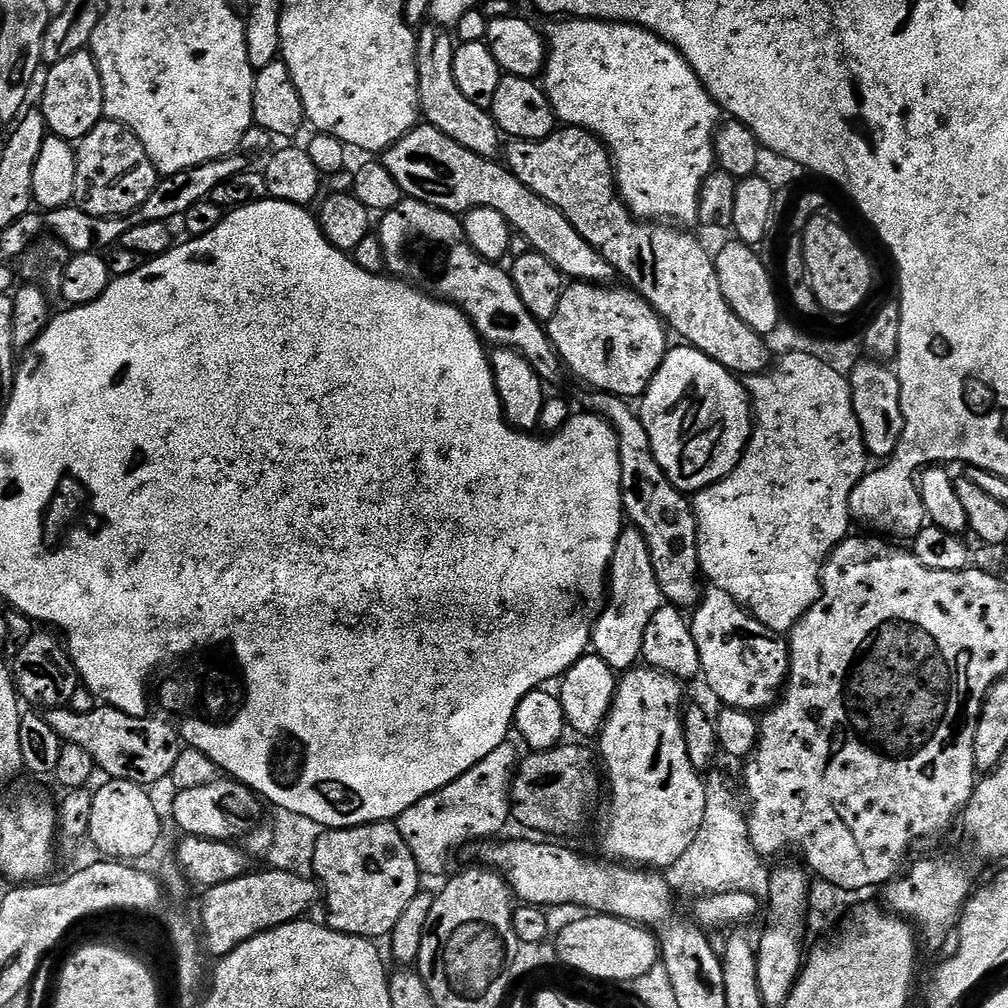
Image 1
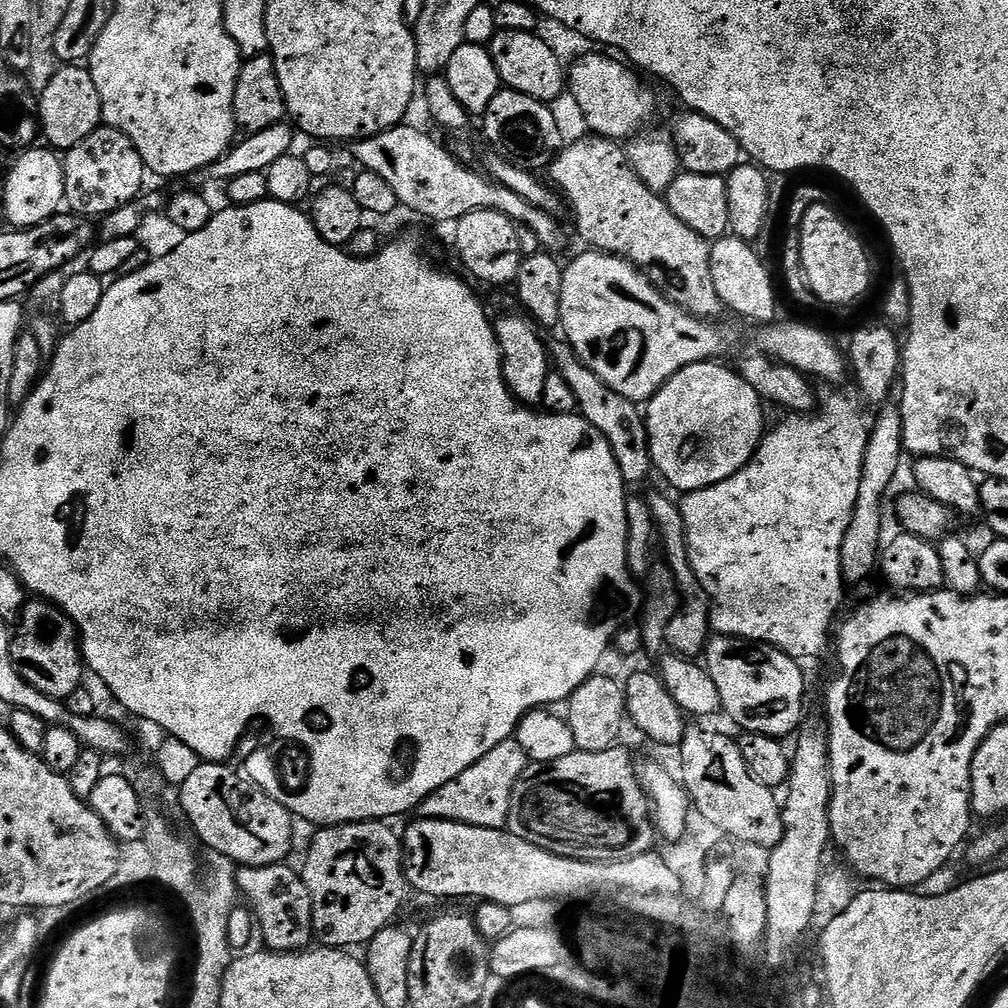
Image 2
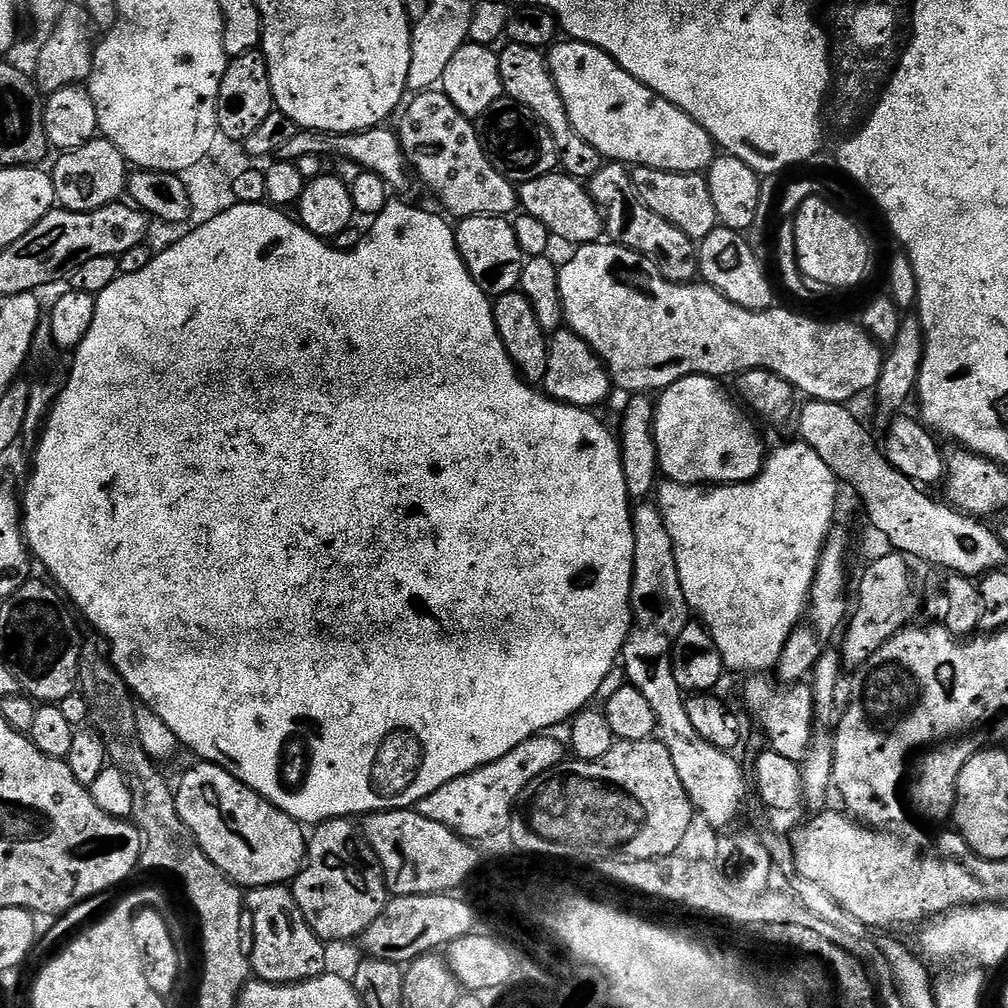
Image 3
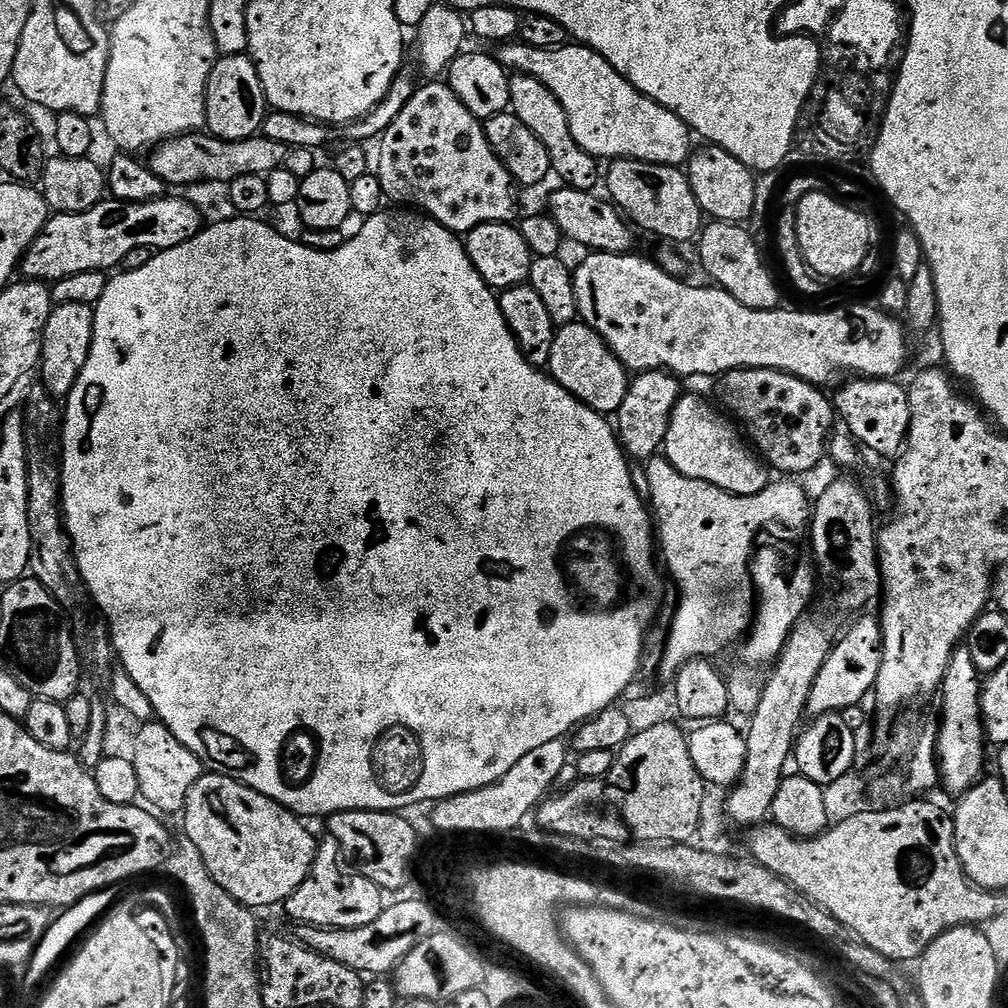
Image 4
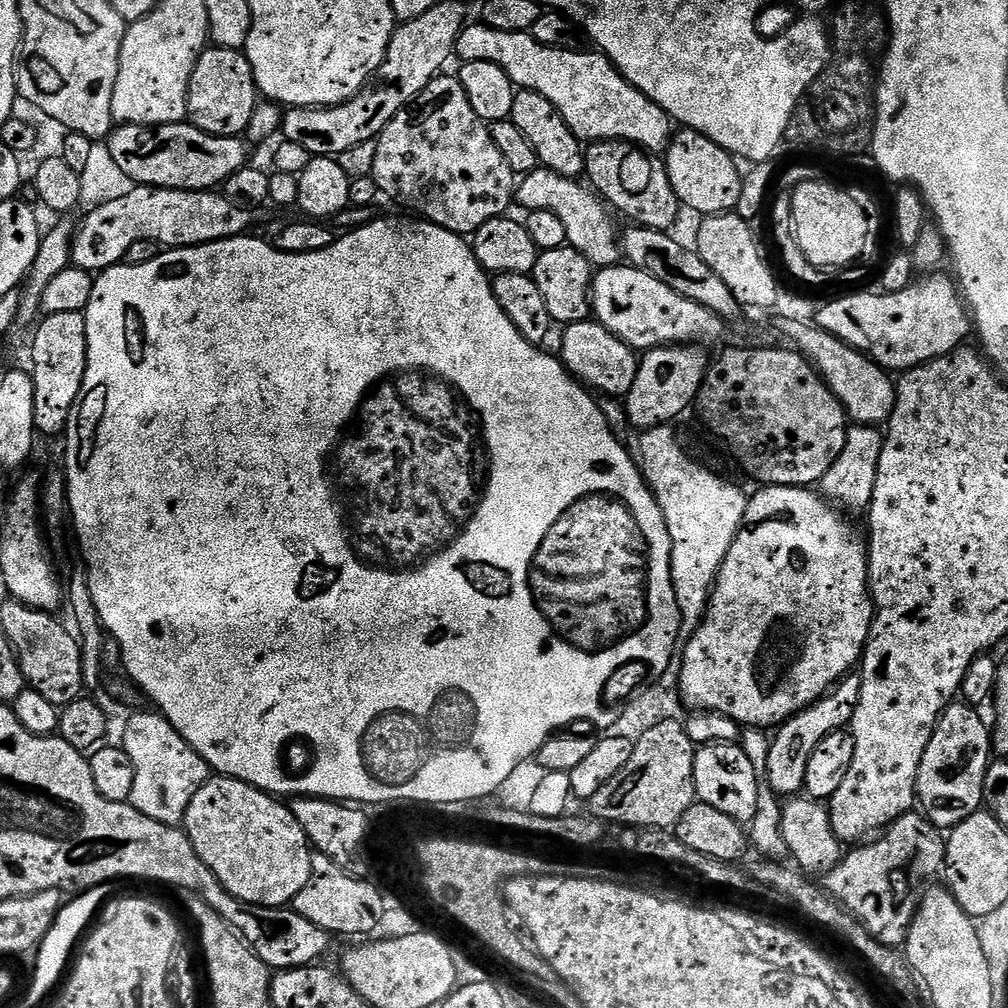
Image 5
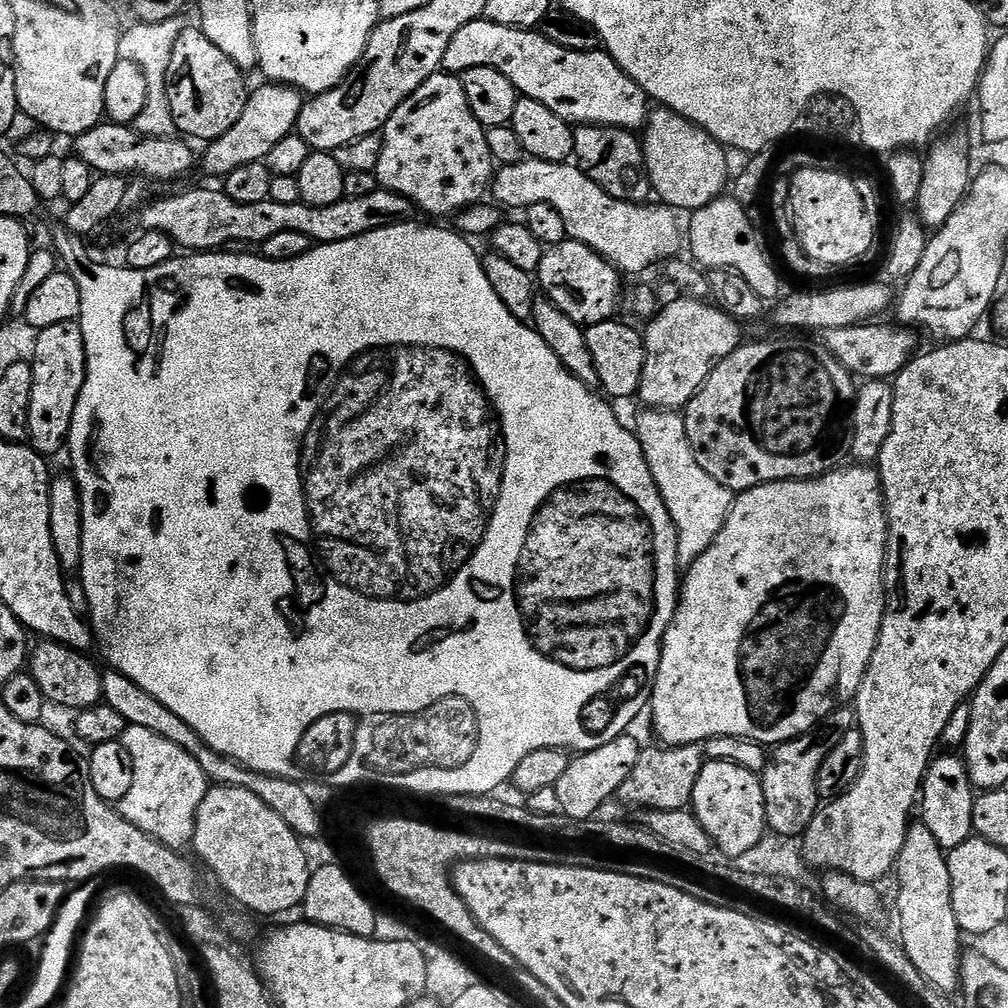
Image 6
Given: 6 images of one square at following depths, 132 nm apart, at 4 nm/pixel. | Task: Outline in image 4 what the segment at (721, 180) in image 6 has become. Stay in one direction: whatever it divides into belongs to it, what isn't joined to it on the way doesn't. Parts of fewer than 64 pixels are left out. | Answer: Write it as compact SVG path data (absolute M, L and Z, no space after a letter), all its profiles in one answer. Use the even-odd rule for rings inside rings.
M700 146L688 158L686 175L705 217L725 224L740 224L752 219L756 176L734 154L715 146Z

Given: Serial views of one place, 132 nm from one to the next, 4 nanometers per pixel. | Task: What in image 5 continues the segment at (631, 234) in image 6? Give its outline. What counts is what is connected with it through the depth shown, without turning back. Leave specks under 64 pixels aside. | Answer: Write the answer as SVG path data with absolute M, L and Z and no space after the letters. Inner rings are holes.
M541 166L527 173L517 183L514 200L528 212L549 211L556 214L565 227L567 243L571 247L577 248L594 266L613 267L622 256L621 237L618 235L618 230L616 232L615 222L612 221L613 213L595 191L589 190L580 183L579 179L559 176L556 172Z

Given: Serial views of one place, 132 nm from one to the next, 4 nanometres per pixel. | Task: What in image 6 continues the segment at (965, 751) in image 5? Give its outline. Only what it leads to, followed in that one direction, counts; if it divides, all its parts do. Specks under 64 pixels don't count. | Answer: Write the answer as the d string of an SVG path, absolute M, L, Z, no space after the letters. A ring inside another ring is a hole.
M956 754L937 755L928 766L928 772L924 776L924 787L918 801L918 816L938 838L941 848L951 850L962 846L962 842L972 839L972 819L974 818L974 802L977 793L972 786L972 780L968 777L968 771L963 759Z

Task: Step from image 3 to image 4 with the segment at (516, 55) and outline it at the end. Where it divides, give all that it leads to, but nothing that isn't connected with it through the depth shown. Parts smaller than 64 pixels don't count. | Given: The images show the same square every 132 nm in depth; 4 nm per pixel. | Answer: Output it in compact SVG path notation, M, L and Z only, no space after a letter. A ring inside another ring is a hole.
M513 75L510 79L510 110L546 145L550 154L553 173L561 176L563 183L570 188L595 193L602 184L602 164L578 142L574 142L574 134L570 130L570 122L566 118L566 110L562 110L562 102L542 86L542 82L533 76ZM601 164L601 168L600 168Z

